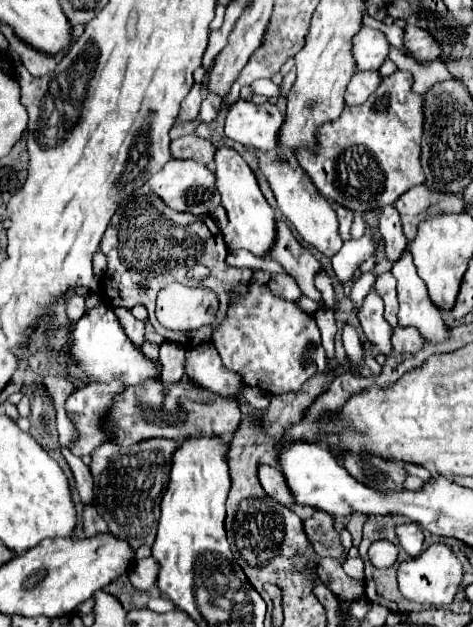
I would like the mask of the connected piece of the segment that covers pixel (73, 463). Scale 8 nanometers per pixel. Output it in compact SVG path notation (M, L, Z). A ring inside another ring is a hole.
M61 447L61 453L65 457L65 461L69 463L71 467L71 473L73 473L73 479L75 479L75 485L77 485L77 491L81 495L81 501L93 501L93 479L91 479L91 473L89 473L89 467L81 461L81 457L73 455L67 447Z

